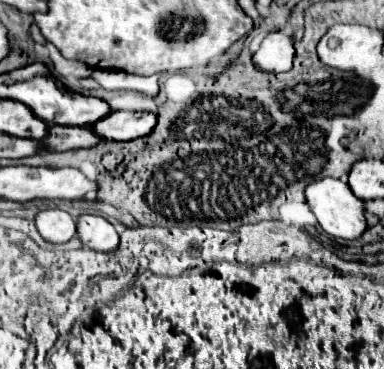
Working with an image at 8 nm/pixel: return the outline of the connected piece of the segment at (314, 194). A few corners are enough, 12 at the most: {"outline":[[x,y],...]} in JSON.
{"outline":[[336,178],[306,188],[330,236],[356,240],[368,228],[364,202]]}

